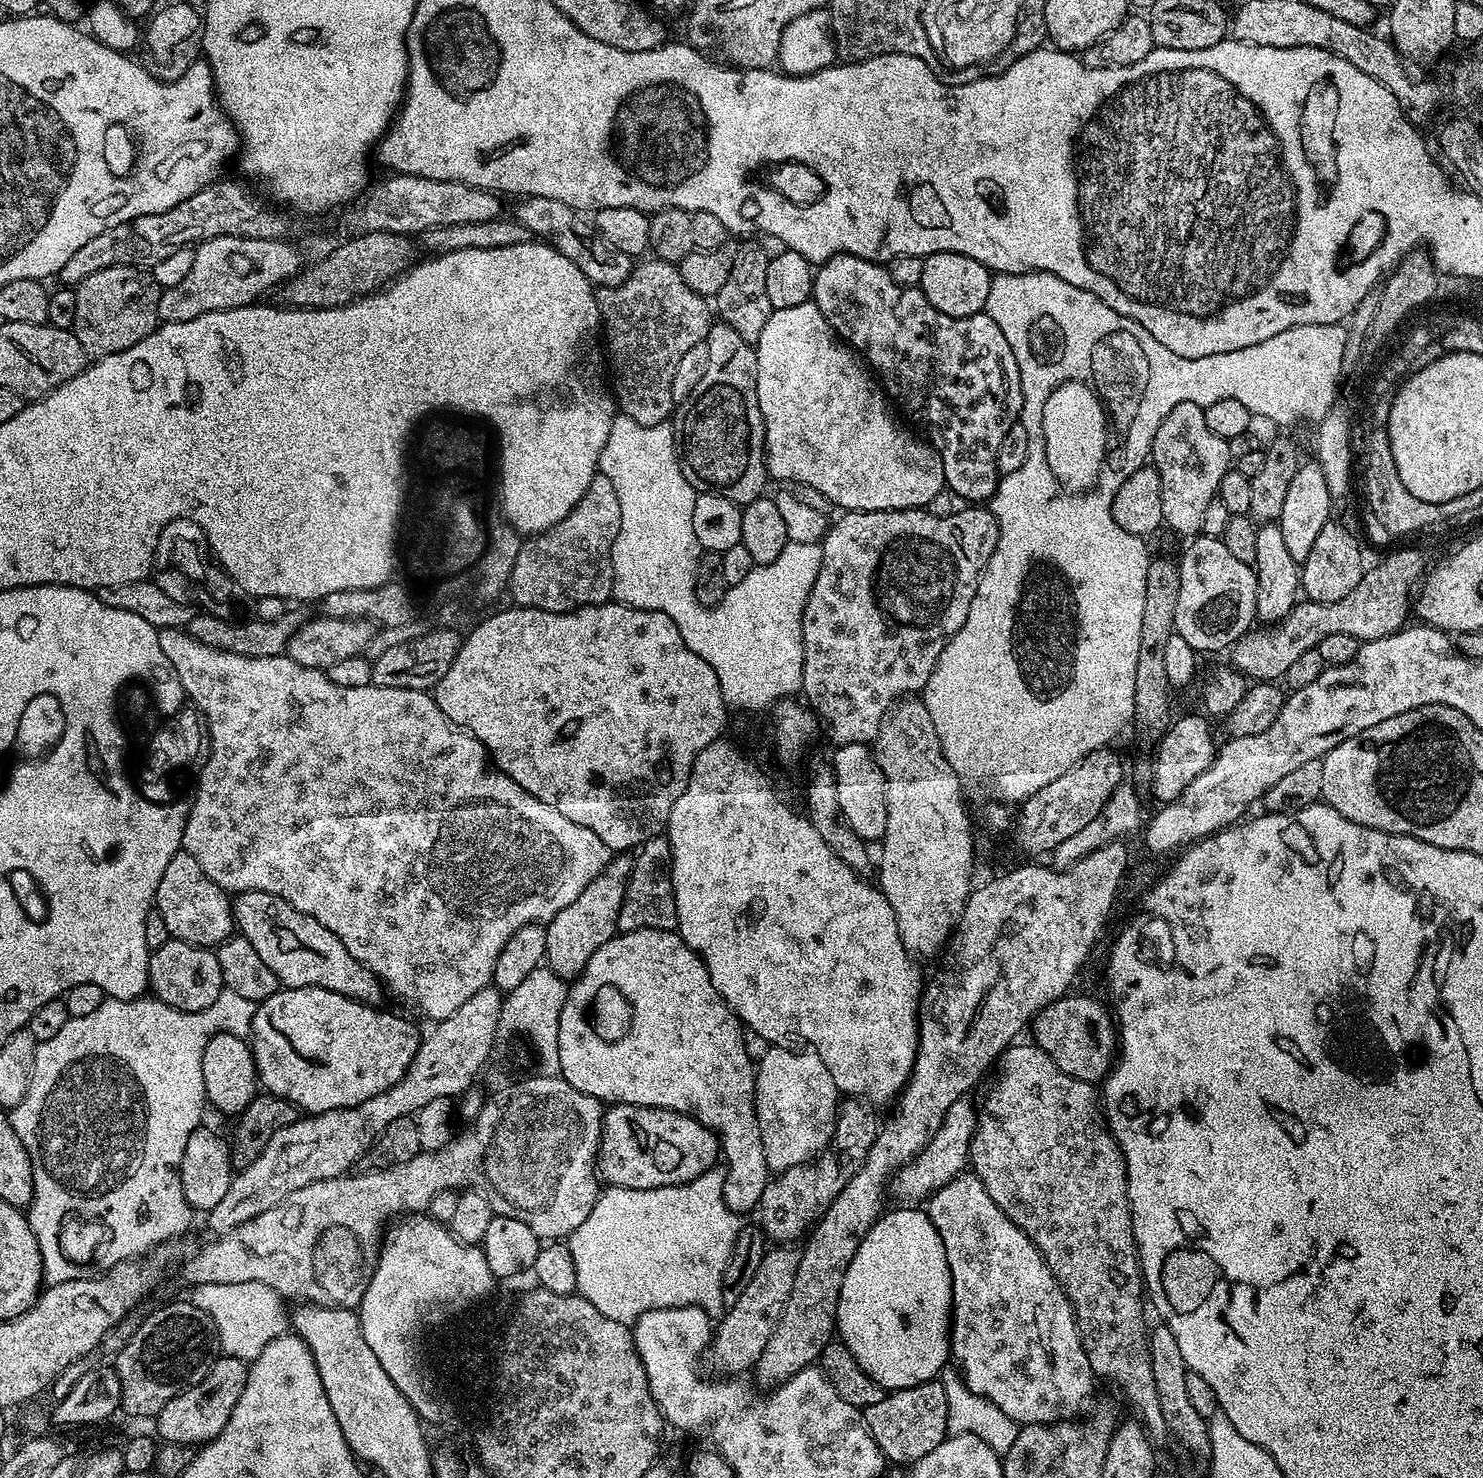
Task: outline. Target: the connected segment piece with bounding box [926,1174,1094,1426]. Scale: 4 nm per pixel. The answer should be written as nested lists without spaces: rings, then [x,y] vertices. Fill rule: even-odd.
[[[961,1174],[955,1176],[946,1186],[932,1193],[926,1201],[926,1211],[930,1222],[934,1222],[934,1230],[938,1230],[938,1238],[942,1238],[942,1246],[946,1246],[946,1262],[950,1266],[952,1279],[952,1331],[950,1333],[950,1356],[955,1367],[963,1377],[963,1384],[974,1394],[998,1406],[999,1410],[1017,1422],[1018,1425],[1026,1424],[1057,1424],[1059,1420],[1070,1420],[1077,1415],[1076,1412],[1088,1400],[1092,1392],[1094,1377],[1090,1370],[1090,1358],[1086,1358],[1086,1350],[1082,1346],[1080,1331],[1076,1325],[1076,1315],[1072,1303],[1066,1298],[1062,1286],[1054,1278],[1050,1266],[1046,1266],[1044,1255],[1036,1249],[1034,1242],[990,1198],[986,1186],[974,1174]]]

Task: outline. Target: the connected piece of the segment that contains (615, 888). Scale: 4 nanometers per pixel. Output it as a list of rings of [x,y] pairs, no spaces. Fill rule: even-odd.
[[[628,854],[613,855],[602,874],[598,874],[598,878],[594,878],[594,882],[590,882],[590,886],[586,886],[586,890],[582,890],[582,894],[578,894],[578,898],[574,898],[570,906],[566,906],[566,910],[558,910],[558,914],[554,914],[554,918],[547,921],[544,959],[547,967],[561,979],[575,981],[584,971],[586,962],[594,958],[594,950],[598,950],[598,946],[617,935],[618,910],[622,910],[622,902],[626,898],[632,861],[633,857]]]

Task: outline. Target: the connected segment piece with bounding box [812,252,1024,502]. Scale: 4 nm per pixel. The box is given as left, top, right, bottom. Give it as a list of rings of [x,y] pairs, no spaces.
[[[849,252],[831,256],[815,269],[812,300],[836,335],[863,357],[894,404],[896,399],[897,406],[914,423],[924,427],[923,435],[940,454],[947,491],[961,496],[964,502],[991,501],[998,483],[998,445],[1010,426],[1019,421],[1024,405],[1018,362],[1014,350],[1010,350],[1010,342],[1006,342],[1006,334],[998,330],[998,322],[985,311],[966,318],[942,314],[942,310],[930,306],[919,288],[898,286],[883,263],[863,260]]]

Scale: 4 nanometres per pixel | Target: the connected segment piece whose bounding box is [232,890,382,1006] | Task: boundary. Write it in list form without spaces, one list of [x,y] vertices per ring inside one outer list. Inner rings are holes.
[[[262,890],[237,892],[232,900],[232,915],[239,935],[244,936],[258,950],[258,955],[286,988],[321,988],[334,990],[351,1000],[363,1004],[379,1005],[382,982],[318,918],[302,914],[290,902],[278,894],[266,894]]]

